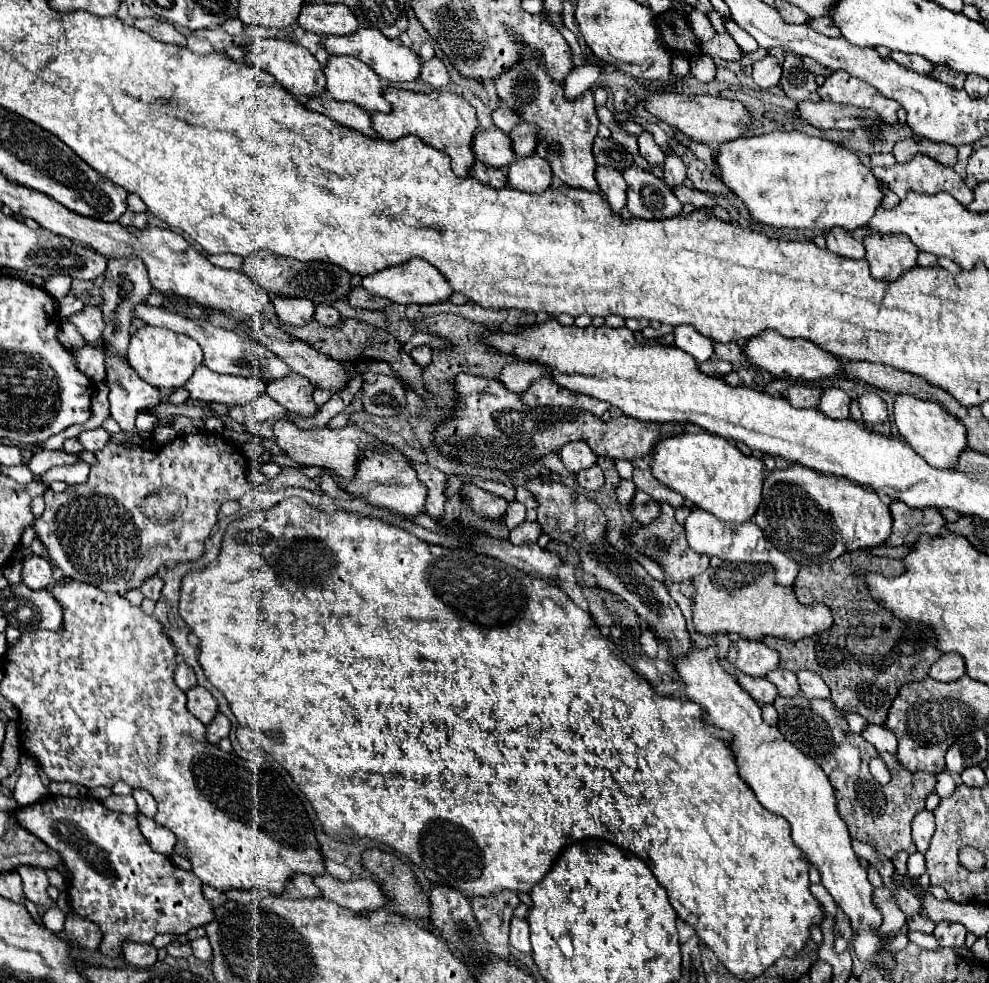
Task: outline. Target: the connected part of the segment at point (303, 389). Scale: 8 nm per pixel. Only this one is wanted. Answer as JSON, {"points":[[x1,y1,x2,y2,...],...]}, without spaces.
{"points":[[298,373,270,381,266,393,288,411,288,417,312,417,318,413,318,405,312,399,314,387,306,377]]}

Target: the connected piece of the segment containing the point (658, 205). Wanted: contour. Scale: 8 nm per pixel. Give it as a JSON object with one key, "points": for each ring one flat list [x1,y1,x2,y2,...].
{"points":[[632,165,622,173,628,183,628,203,630,215,634,217,674,217,682,211,682,203,666,185,666,181,658,179,652,171,640,169]]}

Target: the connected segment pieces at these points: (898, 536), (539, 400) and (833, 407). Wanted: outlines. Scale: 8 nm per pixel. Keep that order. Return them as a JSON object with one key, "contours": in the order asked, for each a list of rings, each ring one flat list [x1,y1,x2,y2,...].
{"contours":[[[900,501,890,503,890,515,892,515,892,533,886,541,892,547,898,545,912,545,920,533,928,535,940,535,944,531,944,517,938,509,910,509,908,505,902,505]],[[548,375,536,379,530,383,530,387,520,393,522,405,534,409,534,407,572,407,572,409,584,409,590,411,596,417,602,417,610,405,602,405,602,401,594,401,594,397,578,397,578,393,566,393,566,389,558,389,554,381,550,381]],[[828,387,828,389,822,389,822,395,820,395,820,405,818,409,832,417,832,419,848,419,850,417,850,397,838,389,838,387]]]}

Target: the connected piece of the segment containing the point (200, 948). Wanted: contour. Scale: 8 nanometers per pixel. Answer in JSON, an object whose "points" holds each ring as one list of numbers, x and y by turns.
{"points":[[206,937,194,939,190,945,192,945,192,951,194,951,194,957,198,957,200,961,210,961,212,959,212,945]]}

